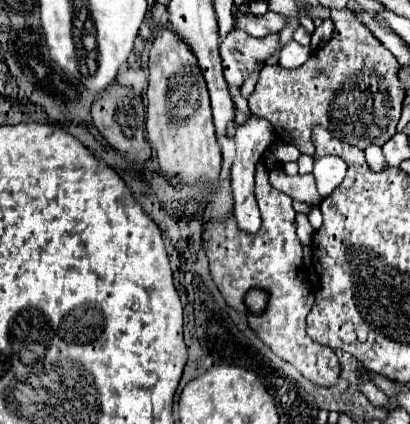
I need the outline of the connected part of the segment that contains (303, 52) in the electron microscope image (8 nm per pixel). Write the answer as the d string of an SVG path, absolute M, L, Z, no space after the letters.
M290 41L280 51L280 65L286 69L296 69L296 67L304 65L310 59L310 55L312 55L310 47L302 47L296 41Z

